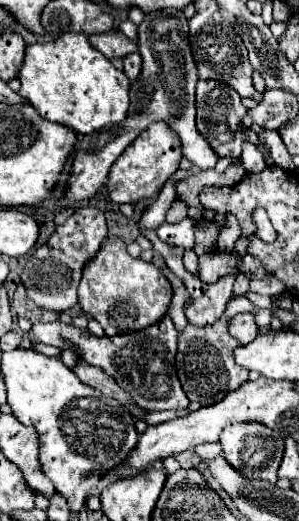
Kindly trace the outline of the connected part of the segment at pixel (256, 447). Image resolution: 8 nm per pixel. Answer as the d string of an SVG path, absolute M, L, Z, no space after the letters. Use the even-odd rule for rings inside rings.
M247 421L247 423L231 423L221 433L223 457L231 467L235 467L247 479L263 479L269 483L277 483L277 469L283 459L283 437L271 437L271 429L267 425Z

